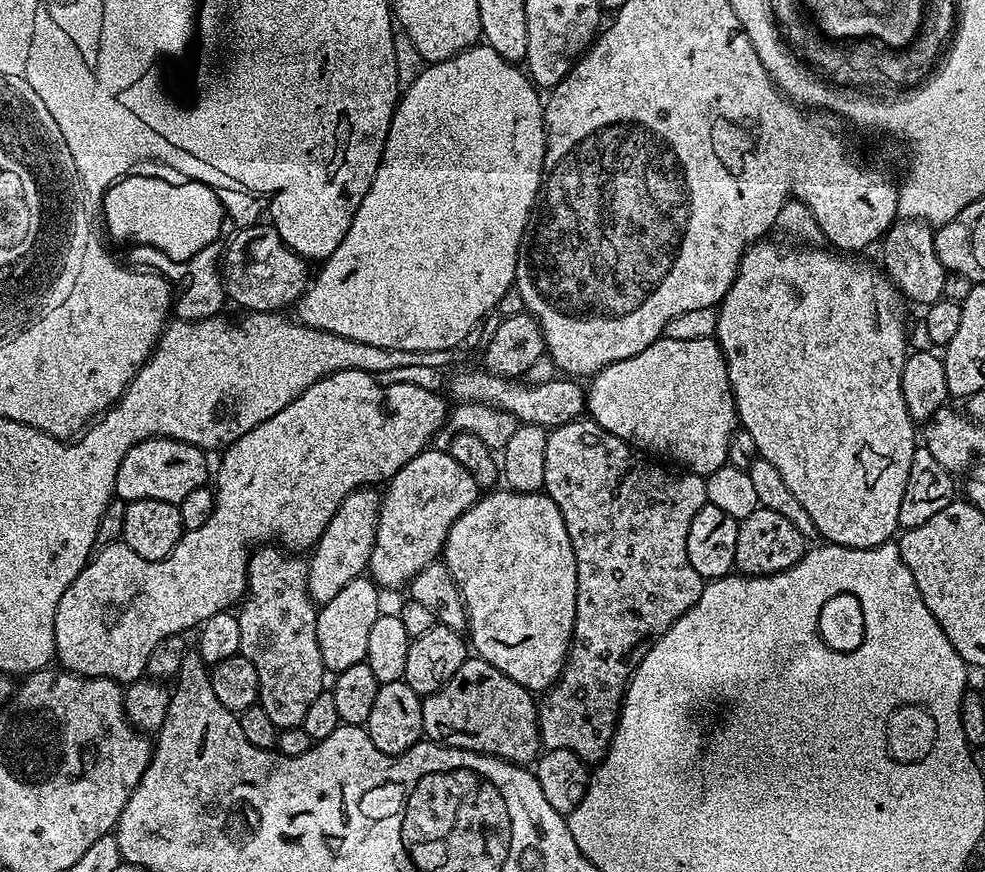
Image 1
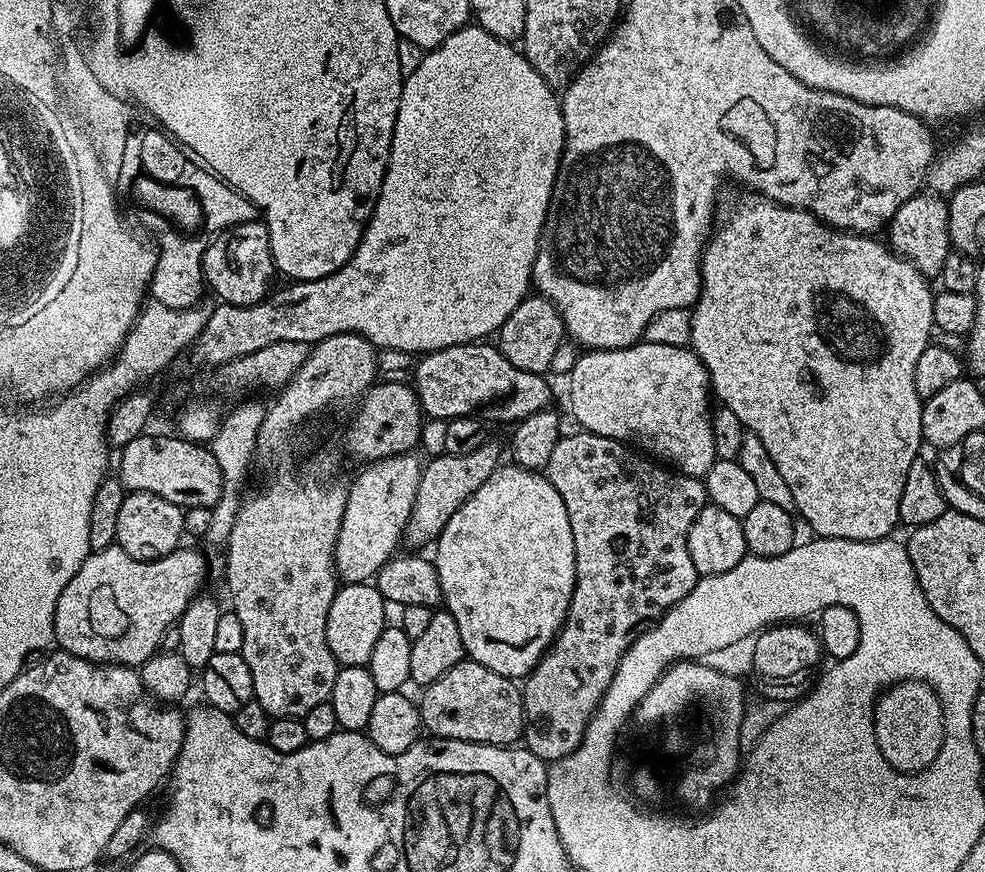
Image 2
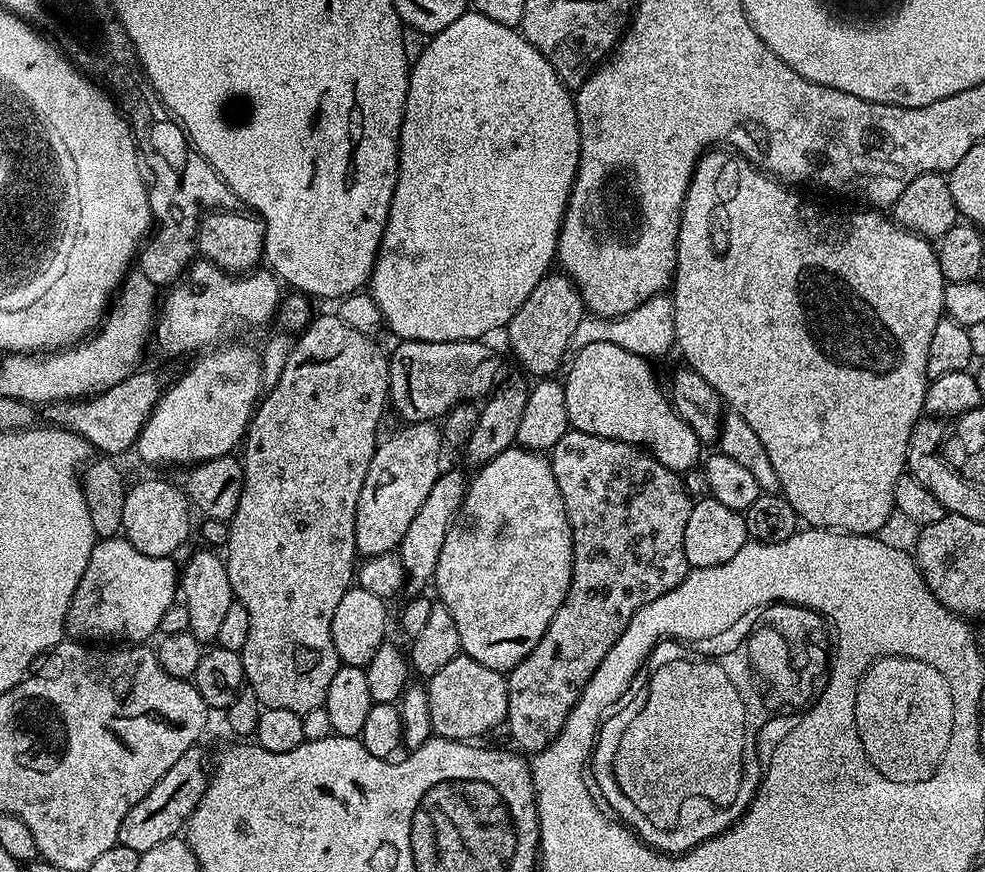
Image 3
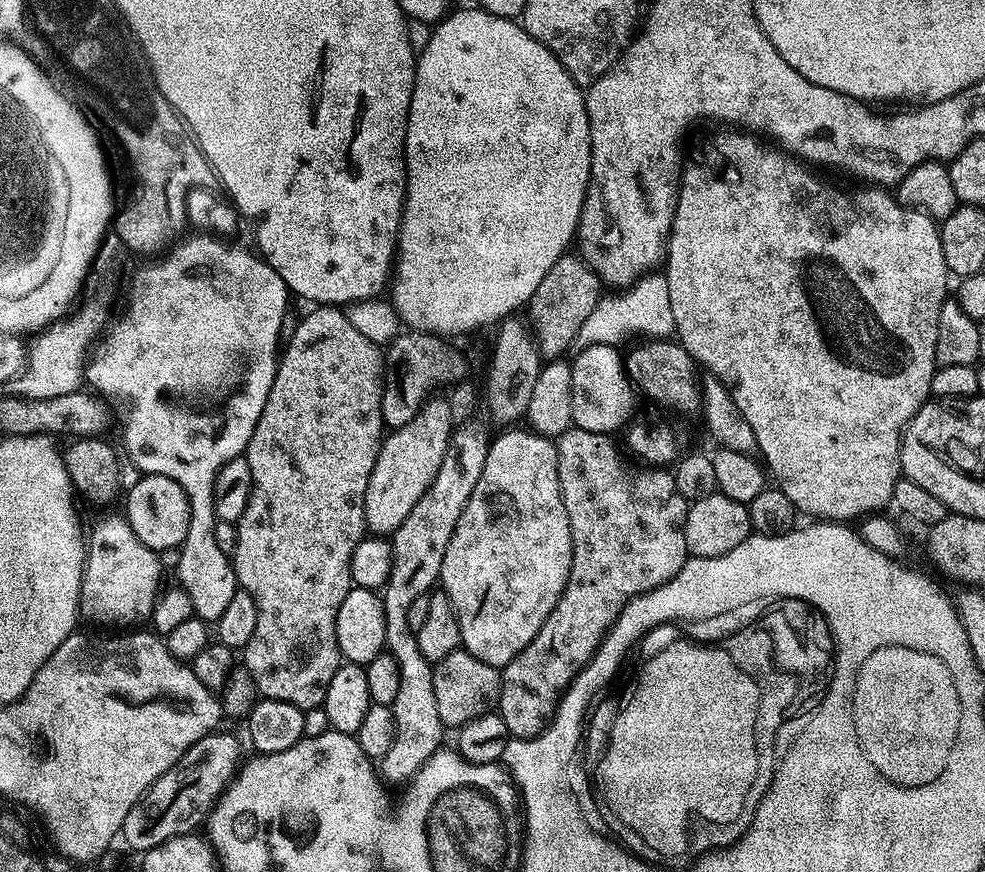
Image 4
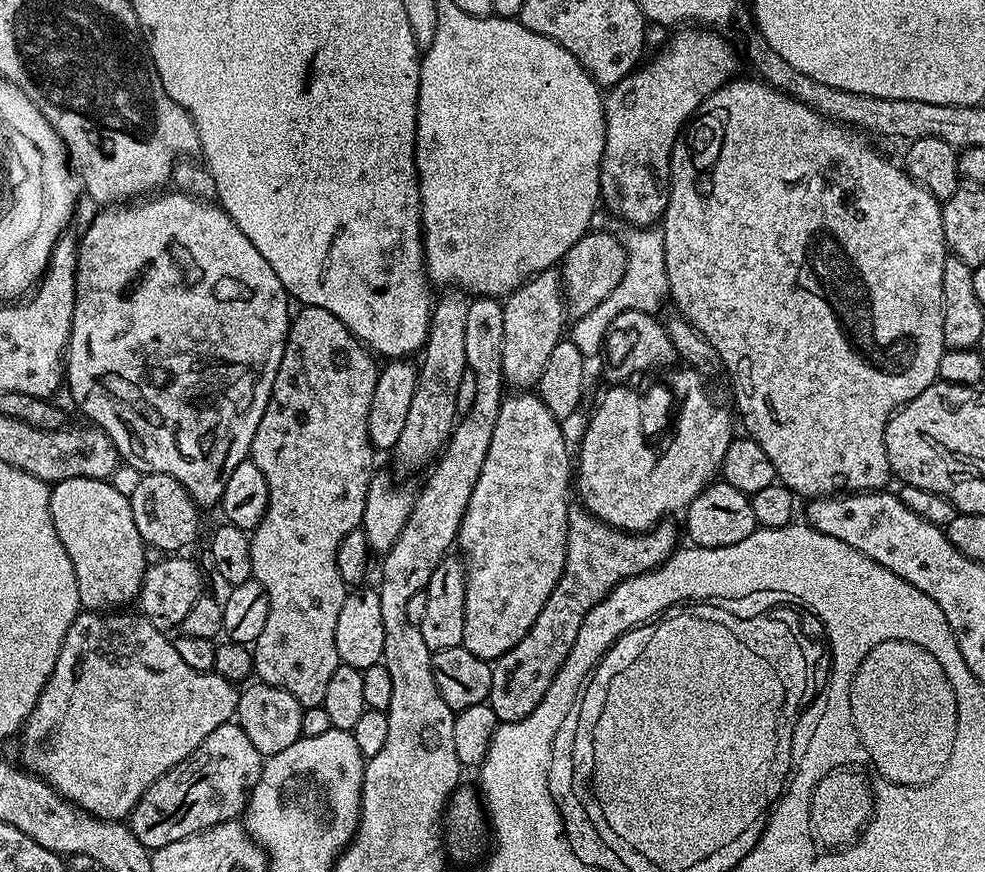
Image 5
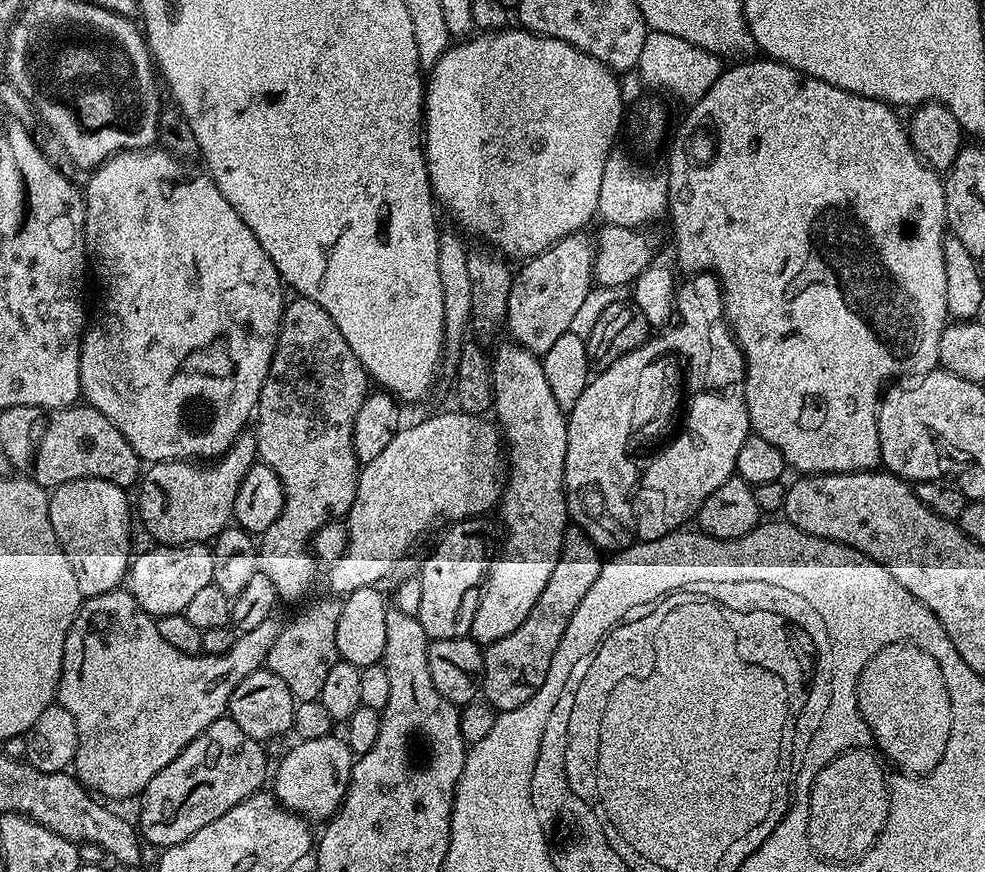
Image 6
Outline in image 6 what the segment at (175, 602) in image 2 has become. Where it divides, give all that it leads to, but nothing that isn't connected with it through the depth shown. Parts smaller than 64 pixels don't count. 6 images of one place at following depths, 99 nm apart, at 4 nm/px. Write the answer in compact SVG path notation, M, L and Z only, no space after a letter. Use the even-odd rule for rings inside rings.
M86 478L85 480L75 480L74 482L66 482L51 489L48 498L48 513L50 514L50 526L54 526L54 534L58 538L58 542L62 546L62 550L66 554L66 558L70 562L70 570L74 570L74 578L78 578L78 590L81 597L97 596L98 594L106 594L113 592L115 588L121 587L125 583L128 570L130 567L130 555L128 556L128 540L130 544L130 534L128 538L128 495L129 493L123 488L119 488L114 482L106 482L98 478Z

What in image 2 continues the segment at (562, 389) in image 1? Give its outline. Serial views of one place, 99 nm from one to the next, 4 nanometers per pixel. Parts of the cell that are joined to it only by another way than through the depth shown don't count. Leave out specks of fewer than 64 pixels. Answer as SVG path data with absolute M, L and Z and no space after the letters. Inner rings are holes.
M488 342L455 344L442 350L423 353L415 361L415 372L416 384L414 383L414 391L416 397L420 400L421 413L428 418L449 421L459 416L474 416L479 412L489 412L496 420L519 422L525 420L530 414L547 408L553 403L552 392L548 389L548 384L544 381L545 377L541 373L518 370L500 353L499 347L492 345L491 348Z

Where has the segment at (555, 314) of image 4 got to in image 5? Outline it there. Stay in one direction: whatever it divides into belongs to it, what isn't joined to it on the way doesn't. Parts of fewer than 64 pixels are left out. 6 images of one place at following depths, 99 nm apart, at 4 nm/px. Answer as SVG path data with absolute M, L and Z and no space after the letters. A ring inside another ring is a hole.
M585 232L574 246L564 255L564 259L558 268L558 275L564 293L564 307L567 315L573 321L590 314L602 298L610 295L610 290L622 282L622 274L626 270L626 258L628 253L624 251L624 245L619 239L616 240L608 232Z

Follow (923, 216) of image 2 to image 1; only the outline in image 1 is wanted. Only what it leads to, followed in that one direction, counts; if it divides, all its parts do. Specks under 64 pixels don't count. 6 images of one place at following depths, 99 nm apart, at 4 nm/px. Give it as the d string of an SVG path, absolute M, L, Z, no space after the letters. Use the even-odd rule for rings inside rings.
M897 219L896 223L884 233L884 264L882 271L899 290L905 301L921 306L933 304L944 294L944 278L946 271L935 254L935 238L933 229L923 220Z

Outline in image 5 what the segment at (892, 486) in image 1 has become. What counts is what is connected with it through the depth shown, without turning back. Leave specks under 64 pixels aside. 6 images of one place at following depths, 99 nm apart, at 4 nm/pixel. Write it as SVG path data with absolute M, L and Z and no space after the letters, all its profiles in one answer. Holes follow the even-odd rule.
M733 78L727 84L723 84L718 90L714 90L696 108L696 112L688 119L687 124L676 135L674 150L672 151L672 178L668 181L668 205L662 217L662 231L664 234L664 253L666 254L666 274L668 275L668 296L676 303L676 308L681 317L688 321L690 327L696 329L700 336L714 350L718 350L720 360L724 363L726 380L732 383L732 396L736 399L736 408L740 411L740 420L744 423L747 435L770 457L774 462L774 470L779 483L784 484L800 498L819 498L829 494L844 494L854 492L875 492L889 487L888 480L893 479L890 458L886 458L886 426L888 419L895 414L897 408L904 407L918 394L922 394L927 388L933 387L938 380L938 362L942 362L942 354L946 350L942 338L942 270L944 269L944 257L946 245L944 231L942 230L942 214L940 213L941 201L933 198L921 184L912 179L907 171L899 163L891 164L886 157L880 156L880 152L871 144L869 137L863 131L851 126L845 126L827 116L821 115L815 109L790 97L785 92L773 88L771 84L759 79L740 80ZM708 132L717 132L720 135L720 145L715 148Z

